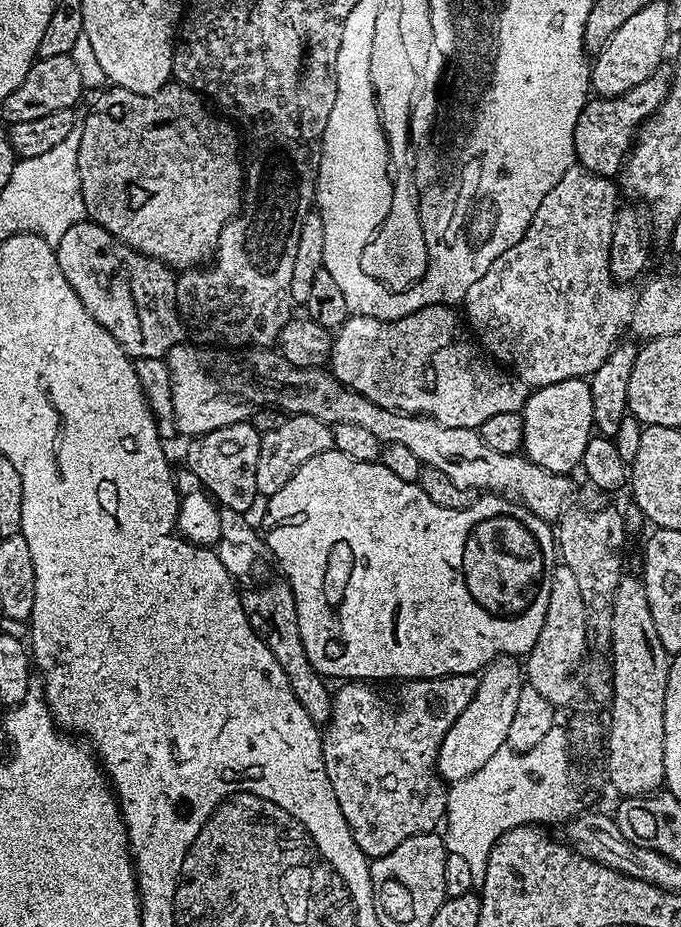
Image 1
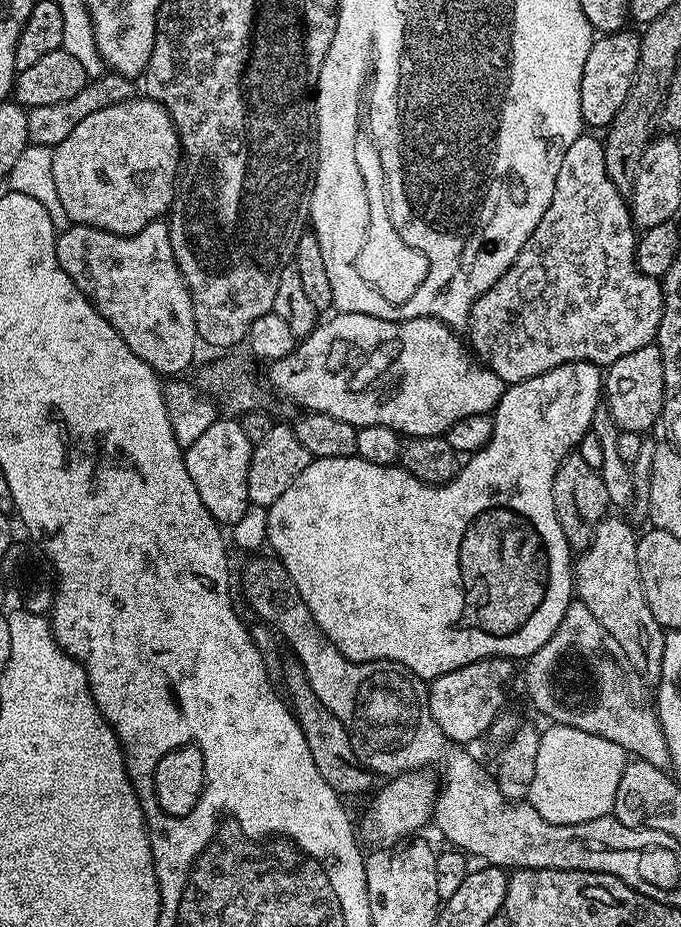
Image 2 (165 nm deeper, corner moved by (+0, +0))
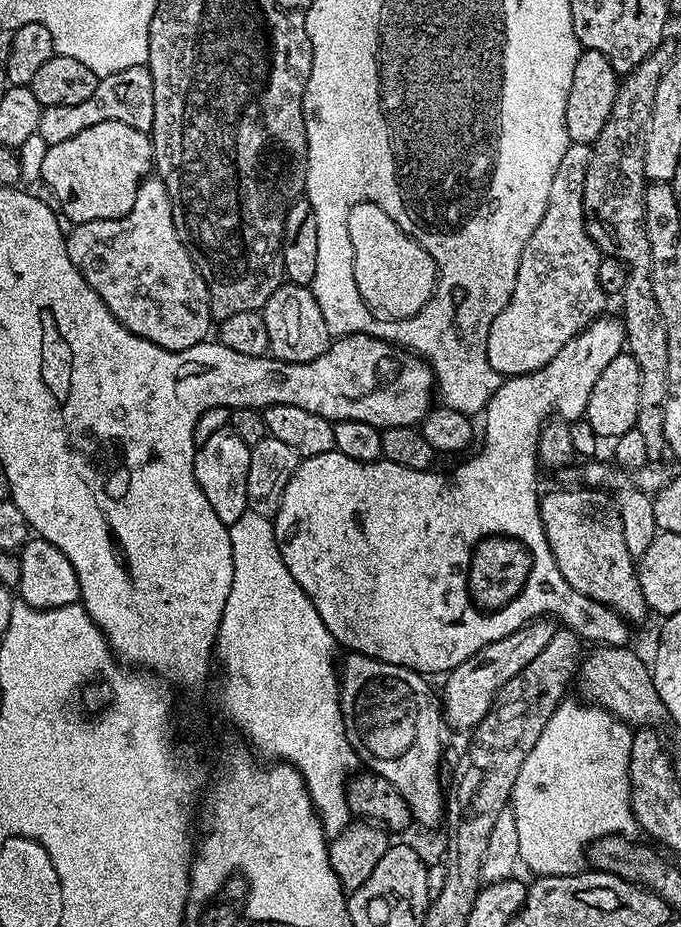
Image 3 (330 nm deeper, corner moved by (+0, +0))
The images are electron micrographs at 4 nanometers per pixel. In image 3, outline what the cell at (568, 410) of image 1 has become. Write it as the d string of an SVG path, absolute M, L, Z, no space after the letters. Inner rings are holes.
M608 314L601 316L584 331L579 332L573 340L566 342L566 346L562 346L562 350L554 354L554 358L545 368L525 376L509 376L500 383L482 413L485 430L496 432L496 448L482 449L478 456L458 465L449 476L443 476L442 473L436 472L437 470L427 472L410 470L406 466L398 466L383 458L375 460L373 464L354 462L354 458L346 458L346 454L335 450L301 459L290 482L286 482L280 509L276 511L274 517L276 545L282 554L286 570L290 570L294 582L302 586L310 602L314 602L314 610L318 610L322 622L326 622L326 630L330 630L330 634L341 649L348 648L344 650L382 662L390 662L394 666L413 668L421 674L429 674L428 672L447 674L453 668L462 666L466 658L478 654L478 650L498 642L498 638L506 638L514 634L514 630L541 618L555 618L563 627L580 635L581 641L588 643L589 640L589 645L592 646L623 648L629 643L629 621L614 610L610 610L610 606L594 602L594 598L586 598L586 594L578 594L578 590L574 590L574 586L570 586L570 582L562 578L562 570L558 570L558 562L554 562L554 554L550 550L550 542L546 538L546 530L540 517L542 488L536 485L536 466L538 467L536 447L544 425L555 416L569 422L581 419L586 410L586 402L590 402L590 390L594 390L594 382L598 382L602 370L606 370L606 366L610 366L610 362L614 362L614 358L618 358L625 351L624 325L619 319L611 320L610 316Z

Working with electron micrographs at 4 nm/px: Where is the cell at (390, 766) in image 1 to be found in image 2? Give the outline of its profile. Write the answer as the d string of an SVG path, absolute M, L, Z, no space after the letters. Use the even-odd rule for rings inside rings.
M491 656L470 662L470 666L450 670L450 674L442 674L428 684L430 714L448 740L465 742L464 740L476 740L487 733L494 718L505 707L504 687L512 680L512 664L509 657Z

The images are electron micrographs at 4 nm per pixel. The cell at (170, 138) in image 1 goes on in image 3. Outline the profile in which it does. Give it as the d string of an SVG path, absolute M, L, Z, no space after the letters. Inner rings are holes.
M98 122L98 126L90 126L90 130L82 130L82 134L66 138L66 142L47 145L43 151L44 157L40 160L43 187L50 189L54 198L58 198L59 212L66 214L73 225L122 218L134 206L140 184L154 168L151 135L134 126L126 126L126 122Z

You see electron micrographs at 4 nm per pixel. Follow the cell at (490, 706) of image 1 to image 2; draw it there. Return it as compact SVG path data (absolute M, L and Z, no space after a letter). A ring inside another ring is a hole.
M424 770L415 772L405 772L403 776L398 776L387 781L388 784L380 793L377 791L371 797L372 809L368 812L368 821L364 825L359 825L358 836L365 845L372 844L373 849L387 848L392 844L399 844L402 840L407 840L424 823L432 820L432 809L436 806L438 795L438 780L436 780Z

